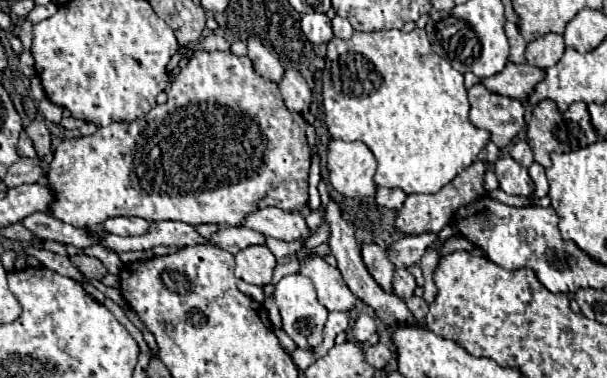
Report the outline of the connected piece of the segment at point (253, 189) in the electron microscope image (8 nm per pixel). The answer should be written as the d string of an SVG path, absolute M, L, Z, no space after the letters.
M195 51L185 67L179 69L179 73L173 77L171 87L167 91L167 103L155 105L147 115L141 119L135 119L131 123L111 123L107 127L101 127L97 133L89 137L79 139L67 139L55 149L55 157L51 163L51 171L47 173L49 185L55 189L55 201L51 205L51 215L57 219L73 225L73 227L97 227L105 219L111 217L141 217L147 221L183 221L189 225L201 225L201 223L213 223L213 225L231 225L241 227L245 225L245 217L259 207L271 205L279 207L287 213L301 211L307 205L307 177L309 177L309 165L311 165L311 149L305 137L305 121L299 113L289 111L283 103L283 95L277 83L261 77L255 69L249 57L237 57L231 51Z

